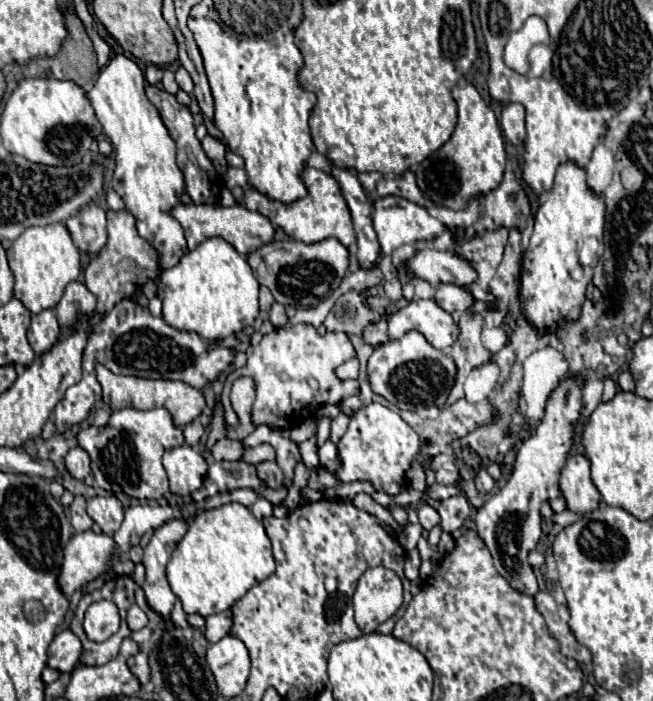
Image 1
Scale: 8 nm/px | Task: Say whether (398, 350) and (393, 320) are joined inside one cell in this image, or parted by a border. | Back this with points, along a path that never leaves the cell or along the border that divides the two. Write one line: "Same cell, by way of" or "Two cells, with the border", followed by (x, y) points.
Two cells, with the border (389, 340), (397, 341), (408, 331), (418, 331), (432, 347), (446, 352)

